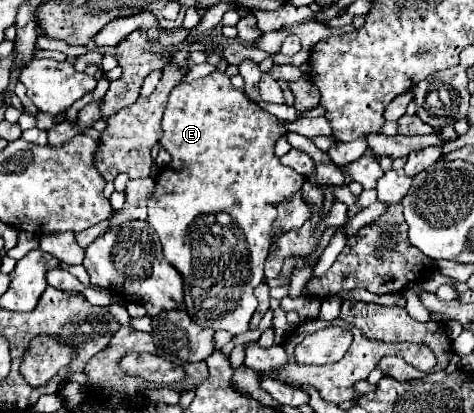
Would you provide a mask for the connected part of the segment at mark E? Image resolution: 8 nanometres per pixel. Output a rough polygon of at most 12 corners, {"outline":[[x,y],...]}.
{"outline":[[226,73],[170,93],[146,221],[200,327],[248,331],[304,175]]}

